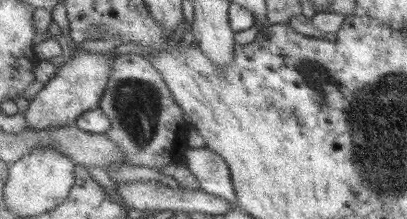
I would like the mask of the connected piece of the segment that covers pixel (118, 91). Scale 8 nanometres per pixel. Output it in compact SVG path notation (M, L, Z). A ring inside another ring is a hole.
M127 53L119 55L113 61L113 75L109 79L109 85L107 85L100 108L109 115L109 118L112 118L113 125L107 131L106 136L120 147L124 155L124 163L127 165L148 167L161 172L164 166L181 159L181 150L185 150L185 146L181 146L179 140L183 136L187 138L187 134L192 128L187 126L186 112L177 102L177 98L171 92L165 78L157 70L157 66L153 66L153 62L147 60L144 55Z

